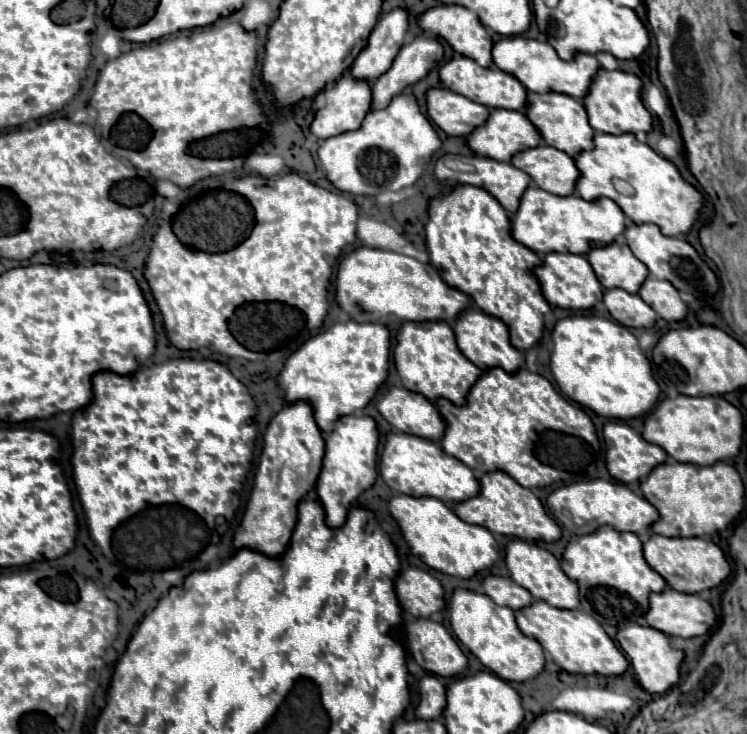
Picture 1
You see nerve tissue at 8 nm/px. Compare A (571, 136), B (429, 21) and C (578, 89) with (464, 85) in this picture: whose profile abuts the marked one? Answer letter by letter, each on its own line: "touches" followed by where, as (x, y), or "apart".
A: touches (528, 101)
B: touches (474, 60)
C: touches (513, 76)

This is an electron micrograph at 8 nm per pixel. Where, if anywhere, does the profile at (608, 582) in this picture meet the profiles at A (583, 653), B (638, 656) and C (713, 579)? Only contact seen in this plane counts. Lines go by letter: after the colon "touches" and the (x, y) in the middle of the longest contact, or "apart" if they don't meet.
A: touches (591, 616)
B: touches (632, 623)
C: touches (652, 568)

